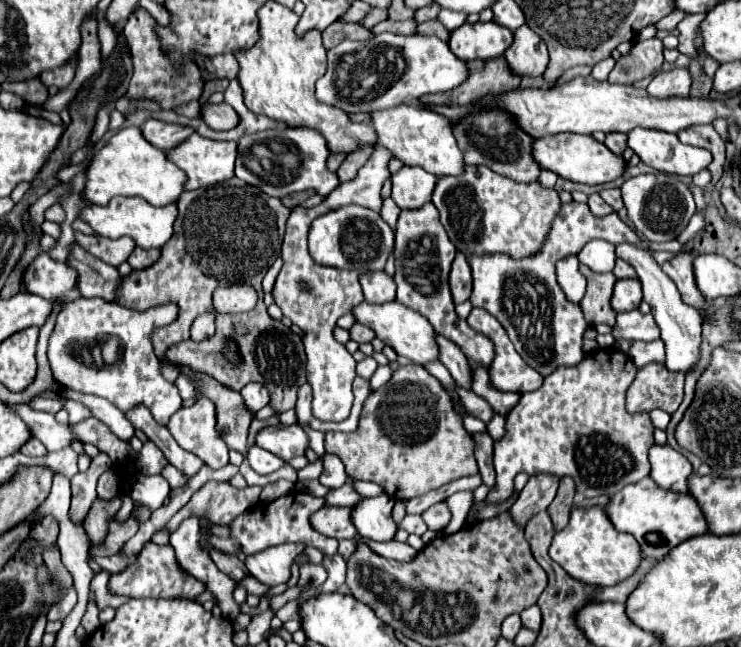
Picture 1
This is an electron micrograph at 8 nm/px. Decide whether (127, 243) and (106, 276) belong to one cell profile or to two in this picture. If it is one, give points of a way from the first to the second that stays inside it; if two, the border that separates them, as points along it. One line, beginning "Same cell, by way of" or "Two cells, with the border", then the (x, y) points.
Two cells, with the border (76, 241), (89, 254), (93, 254), (99, 260), (117, 267)

